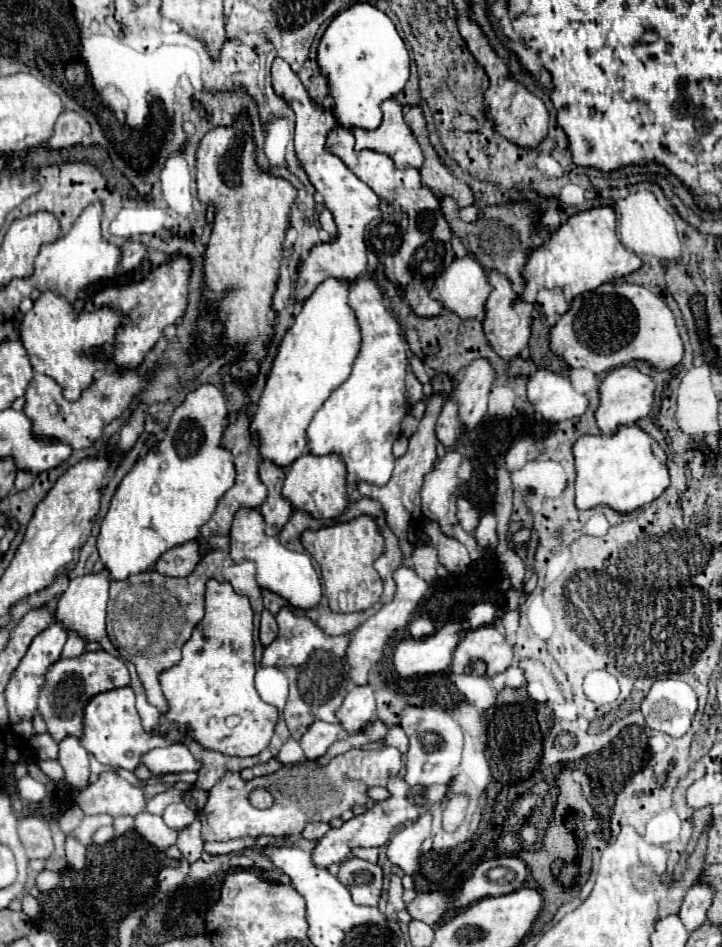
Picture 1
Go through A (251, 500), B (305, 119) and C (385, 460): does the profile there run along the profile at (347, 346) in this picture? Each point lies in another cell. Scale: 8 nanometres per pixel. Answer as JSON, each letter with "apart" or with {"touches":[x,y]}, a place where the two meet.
{"A":{"touches":[256,436]},"B":{"touches":[323,281]},"C":{"touches":[351,368]}}

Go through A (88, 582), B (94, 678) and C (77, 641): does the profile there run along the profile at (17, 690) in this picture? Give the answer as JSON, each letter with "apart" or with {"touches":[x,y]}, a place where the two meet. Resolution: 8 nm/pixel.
{"A":{"touches":[63,624]},"B":{"touches":[43,683]},"C":{"touches":[64,643]}}

